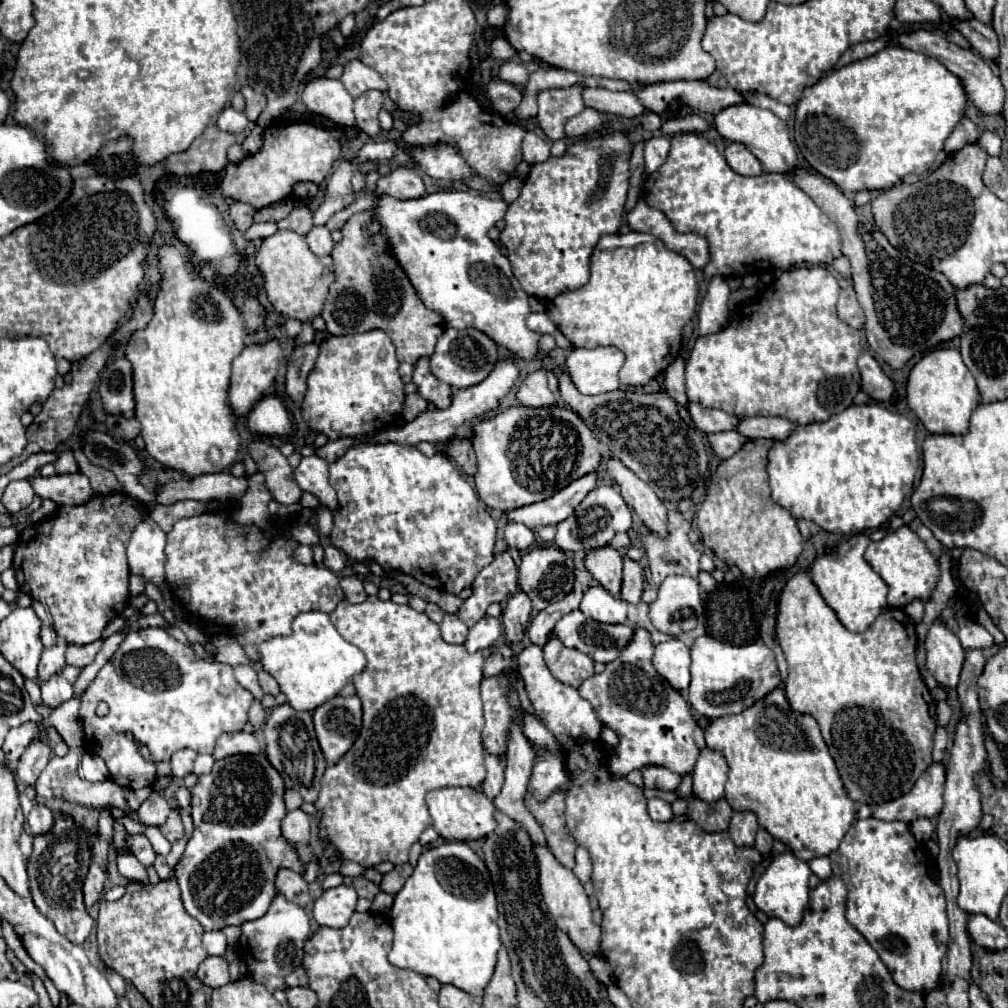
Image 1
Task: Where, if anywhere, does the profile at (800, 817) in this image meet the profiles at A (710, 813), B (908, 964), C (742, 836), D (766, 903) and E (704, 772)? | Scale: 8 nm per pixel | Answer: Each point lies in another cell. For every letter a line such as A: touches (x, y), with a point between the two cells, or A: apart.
A: touches (729, 804)
B: touches (842, 838)
C: touches (750, 812)
D: touches (797, 856)
E: touches (726, 764)

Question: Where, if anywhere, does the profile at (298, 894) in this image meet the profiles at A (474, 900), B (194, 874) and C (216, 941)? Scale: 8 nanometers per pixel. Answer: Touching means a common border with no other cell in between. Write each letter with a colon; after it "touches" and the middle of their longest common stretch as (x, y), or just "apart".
A: apart
B: touches (277, 872)
C: apart

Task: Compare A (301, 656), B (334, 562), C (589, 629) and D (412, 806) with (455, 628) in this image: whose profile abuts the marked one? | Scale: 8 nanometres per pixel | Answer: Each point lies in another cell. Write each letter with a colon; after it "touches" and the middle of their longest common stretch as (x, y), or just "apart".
A: apart
B: apart
C: apart
D: touches (445, 640)

